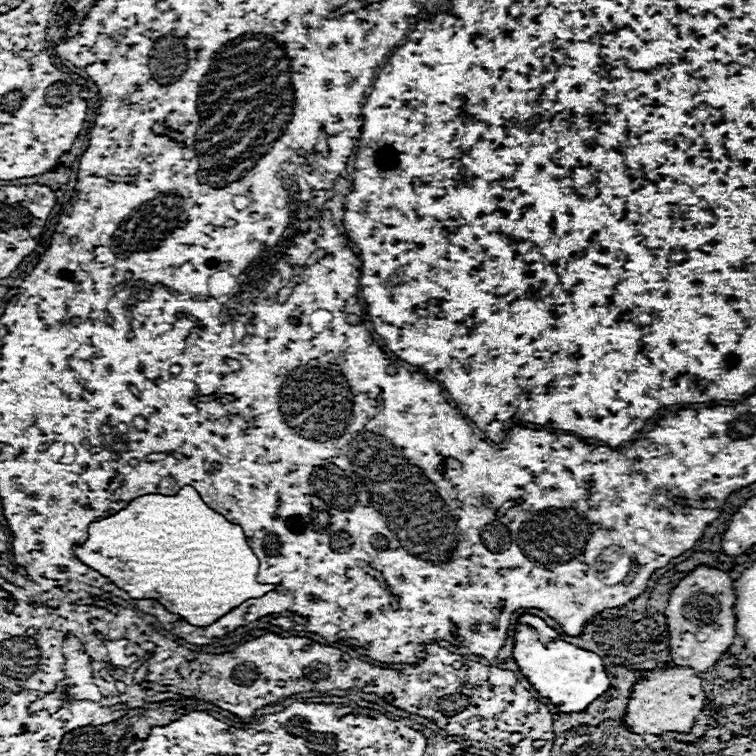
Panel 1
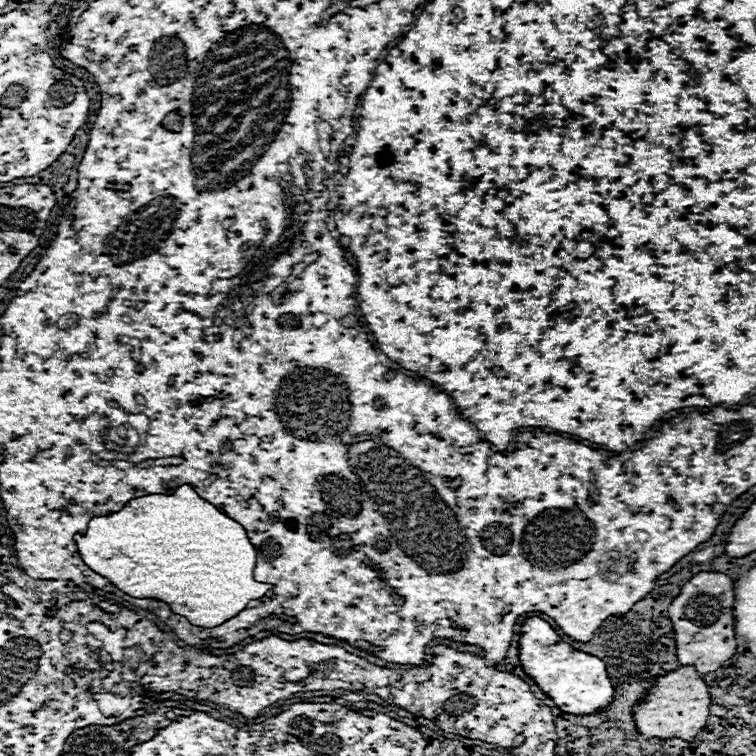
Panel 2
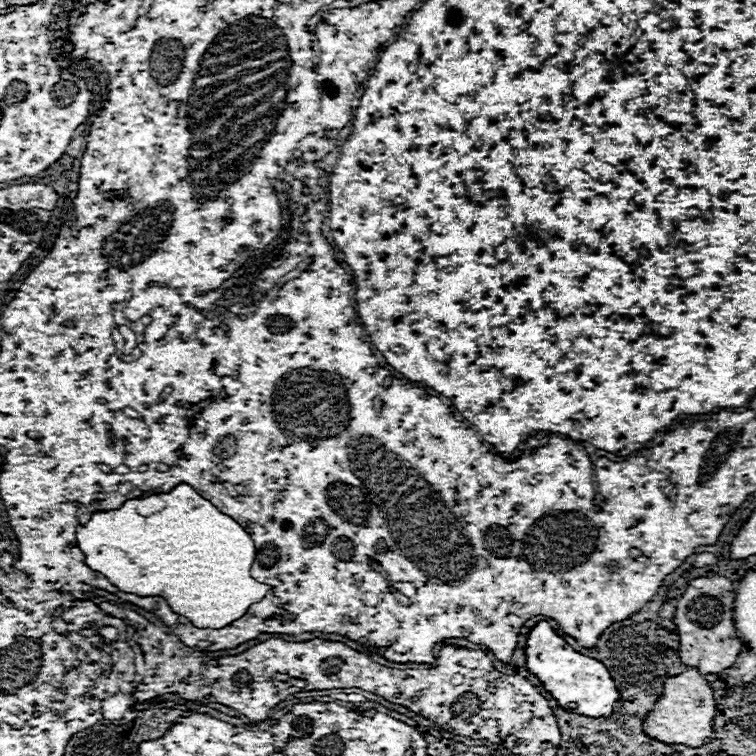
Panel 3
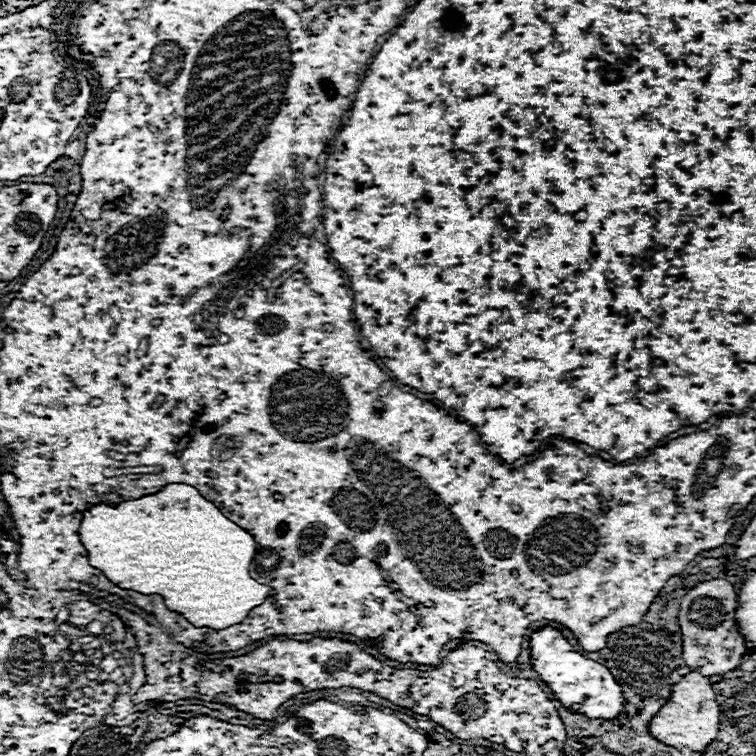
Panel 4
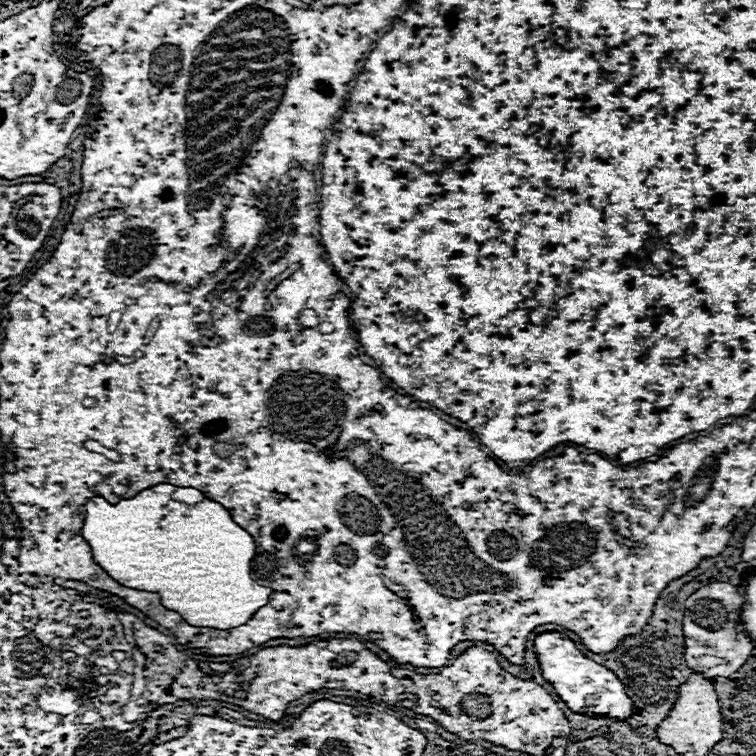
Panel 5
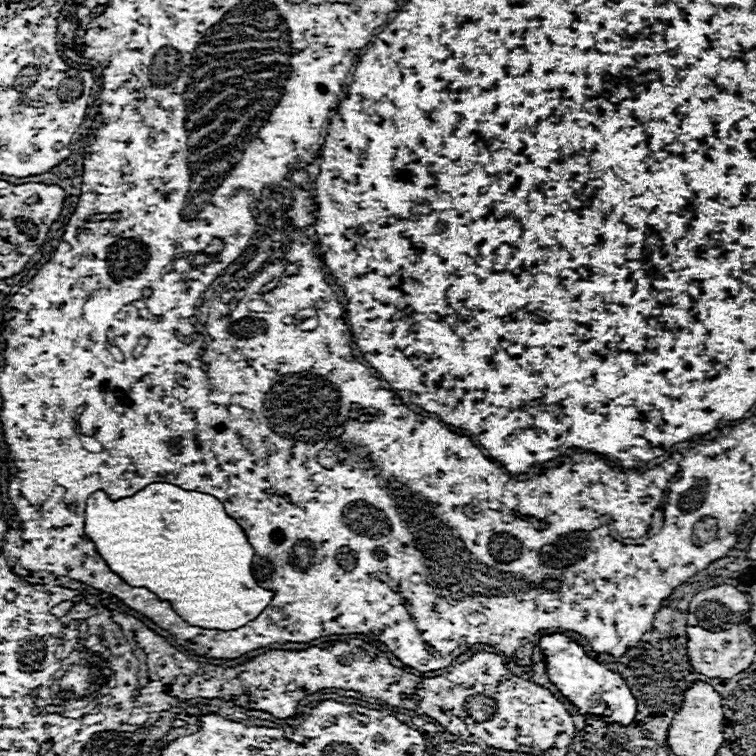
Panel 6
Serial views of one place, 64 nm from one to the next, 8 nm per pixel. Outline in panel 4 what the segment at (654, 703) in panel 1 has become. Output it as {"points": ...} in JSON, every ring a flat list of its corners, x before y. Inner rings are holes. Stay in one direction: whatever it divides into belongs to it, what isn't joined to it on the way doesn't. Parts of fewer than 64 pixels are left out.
{"points":[[692,670,690,674,682,676,680,682,672,684,670,700,660,708,658,716,652,718,648,732,656,740,674,746,674,748,690,748,694,752,704,752,706,746,718,736,720,730,720,706,716,702,712,684,706,676]]}

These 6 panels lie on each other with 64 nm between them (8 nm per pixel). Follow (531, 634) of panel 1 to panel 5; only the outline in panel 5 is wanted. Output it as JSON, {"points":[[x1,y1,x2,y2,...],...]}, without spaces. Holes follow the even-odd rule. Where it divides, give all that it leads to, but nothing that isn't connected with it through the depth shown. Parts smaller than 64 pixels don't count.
{"points":[[542,632,534,638,534,650,540,662,542,676,554,686,556,694,562,702,572,708,572,712,588,714,588,716,602,716,602,718,616,718,626,720,632,714,632,700,628,698,624,684,618,680,614,672,596,664,594,660,586,658,576,644,564,636,562,632]]}

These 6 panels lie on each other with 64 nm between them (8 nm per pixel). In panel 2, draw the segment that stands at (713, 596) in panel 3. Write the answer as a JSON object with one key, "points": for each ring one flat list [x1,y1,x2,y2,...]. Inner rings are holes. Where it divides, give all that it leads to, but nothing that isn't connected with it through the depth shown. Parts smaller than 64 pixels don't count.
{"points":[[698,572,672,600,668,608,668,618,674,628,676,656,682,666,694,666,698,672,714,672,736,652,734,634,734,588,732,580,722,572]]}

